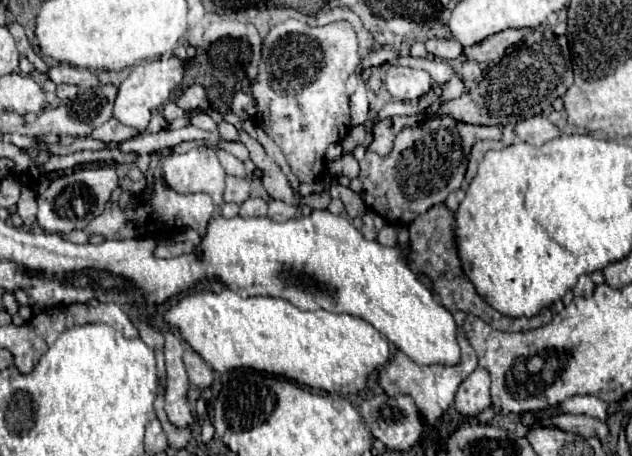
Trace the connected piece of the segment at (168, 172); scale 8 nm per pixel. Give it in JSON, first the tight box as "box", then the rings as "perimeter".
{"box":[164,146,226,206],"perimeter":[[[196,146],[186,154],[164,158],[164,180],[172,190],[180,194],[206,192],[216,206],[224,202],[224,178],[226,172],[218,162],[216,152],[206,146]]]}

